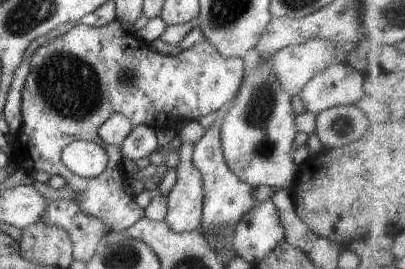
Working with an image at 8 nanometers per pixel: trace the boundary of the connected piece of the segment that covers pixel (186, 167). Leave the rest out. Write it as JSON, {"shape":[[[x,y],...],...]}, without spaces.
{"shape":[[[184,143],[179,147],[176,182],[166,198],[163,223],[175,233],[196,230],[201,223],[203,180],[192,164],[191,151],[191,144]]]}

